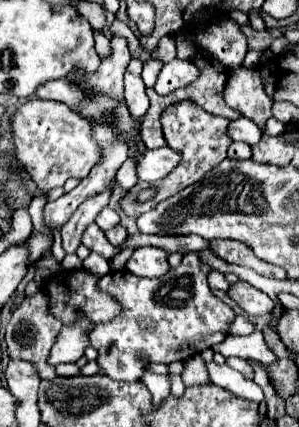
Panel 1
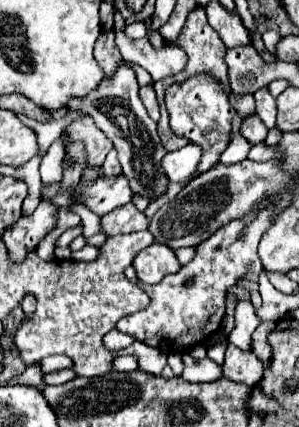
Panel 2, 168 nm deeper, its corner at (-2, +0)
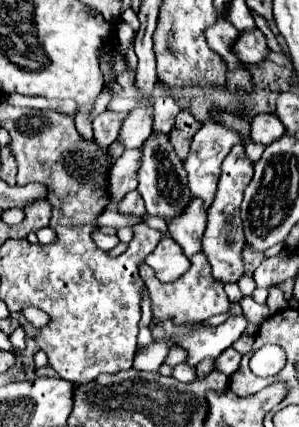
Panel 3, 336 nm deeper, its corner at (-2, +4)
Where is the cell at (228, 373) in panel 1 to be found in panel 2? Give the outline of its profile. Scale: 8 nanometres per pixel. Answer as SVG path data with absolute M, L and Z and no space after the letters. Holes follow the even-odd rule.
M184 354L182 362L184 362L182 378L188 382L214 382L218 380L218 376L222 376L222 366L210 360L208 356L192 358L190 354Z

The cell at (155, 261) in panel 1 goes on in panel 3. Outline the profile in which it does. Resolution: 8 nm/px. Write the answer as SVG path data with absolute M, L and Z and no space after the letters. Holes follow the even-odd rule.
M164 236L160 240L156 250L146 258L146 264L156 270L156 276L162 282L174 282L190 268L190 260L170 236Z

